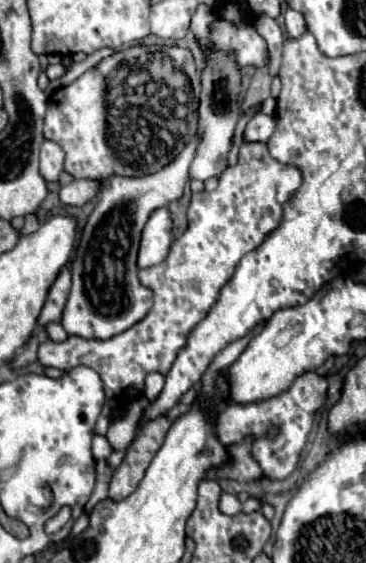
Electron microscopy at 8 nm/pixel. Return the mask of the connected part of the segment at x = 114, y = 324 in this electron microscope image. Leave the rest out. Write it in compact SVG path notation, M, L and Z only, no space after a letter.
M192 140L164 170L144 178L112 176L102 182L98 204L88 216L82 238L72 260L72 290L62 312L62 326L68 334L80 338L112 338L128 326L134 326L152 308L152 292L140 286L136 278L136 254L142 228L148 216L182 196L188 182L188 166L194 158L196 140Z

